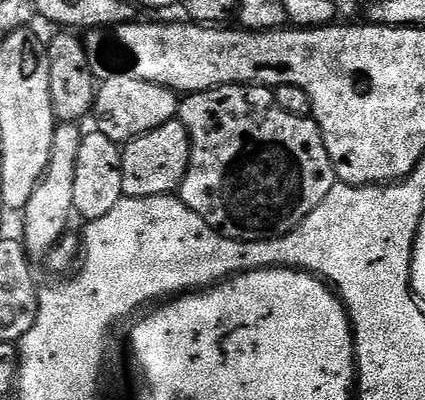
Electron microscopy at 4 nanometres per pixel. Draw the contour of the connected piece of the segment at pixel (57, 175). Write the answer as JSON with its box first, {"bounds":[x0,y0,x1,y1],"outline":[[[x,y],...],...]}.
{"bounds":[22,122,85,257],"outline":[[[57,122],[54,145],[50,149],[50,161],[34,193],[30,193],[30,201],[26,201],[22,209],[22,216],[24,215],[22,242],[29,256],[46,257],[52,252],[54,244],[69,234],[68,222],[74,219],[74,172],[78,166],[78,148],[82,146],[85,137],[85,132],[80,129],[82,129],[80,123]]]}

